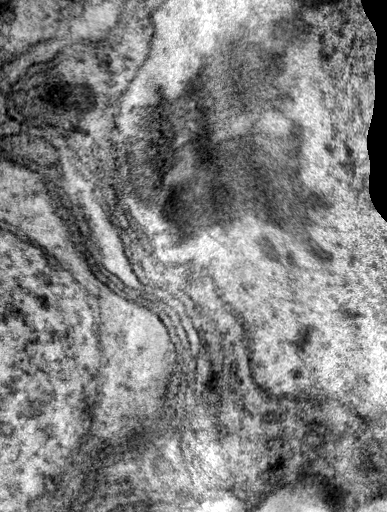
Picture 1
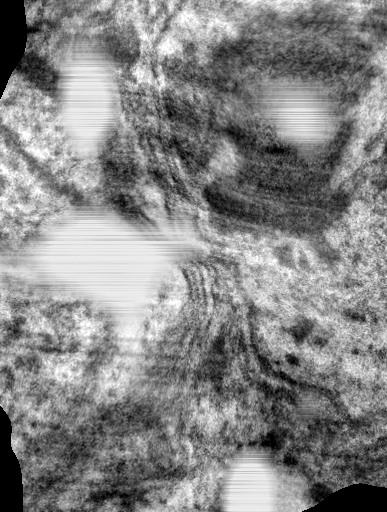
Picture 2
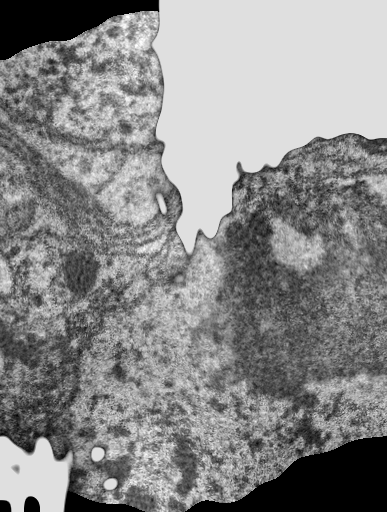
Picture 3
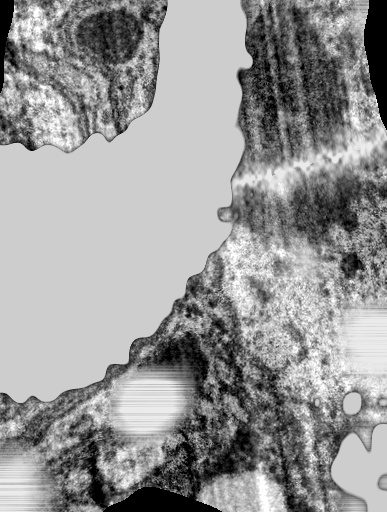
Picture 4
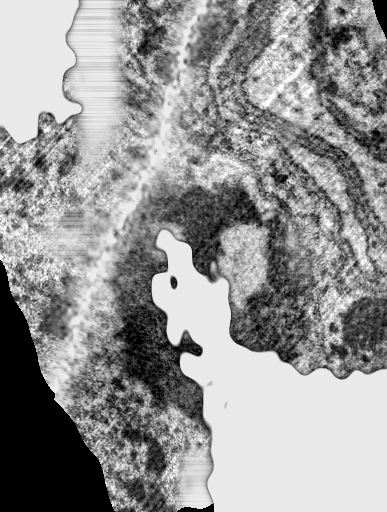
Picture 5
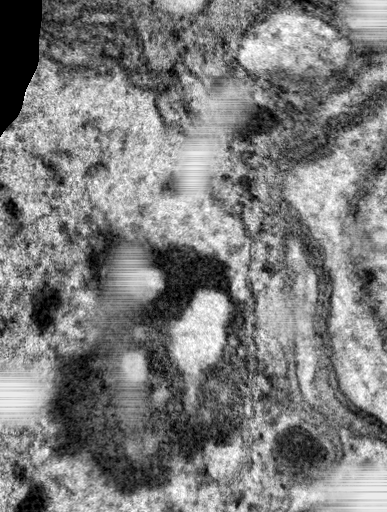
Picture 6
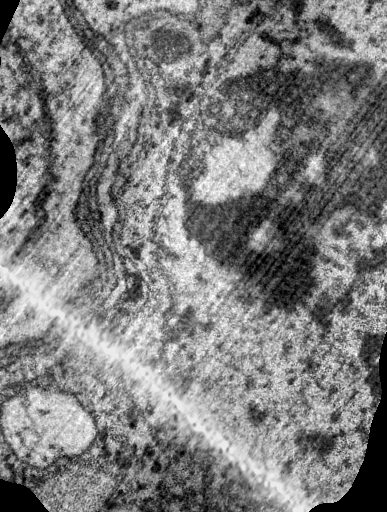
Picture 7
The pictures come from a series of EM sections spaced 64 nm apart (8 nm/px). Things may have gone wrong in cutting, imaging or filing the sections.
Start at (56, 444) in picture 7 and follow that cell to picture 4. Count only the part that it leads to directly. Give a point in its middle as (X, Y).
(126, 465)

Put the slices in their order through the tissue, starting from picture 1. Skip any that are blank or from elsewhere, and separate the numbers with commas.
1, 2, 3, 4, 5, 6, 7

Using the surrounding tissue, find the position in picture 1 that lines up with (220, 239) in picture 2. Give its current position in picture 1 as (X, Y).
(185, 256)

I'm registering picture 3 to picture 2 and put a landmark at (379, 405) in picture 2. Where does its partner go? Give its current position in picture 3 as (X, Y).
(69, 441)

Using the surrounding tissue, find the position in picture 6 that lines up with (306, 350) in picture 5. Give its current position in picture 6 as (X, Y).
(237, 444)

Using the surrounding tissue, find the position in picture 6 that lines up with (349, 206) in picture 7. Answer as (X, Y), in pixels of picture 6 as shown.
(88, 351)

